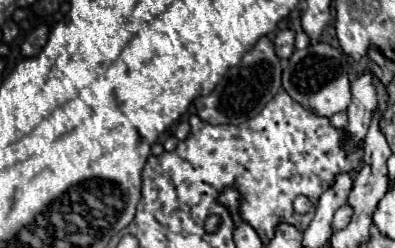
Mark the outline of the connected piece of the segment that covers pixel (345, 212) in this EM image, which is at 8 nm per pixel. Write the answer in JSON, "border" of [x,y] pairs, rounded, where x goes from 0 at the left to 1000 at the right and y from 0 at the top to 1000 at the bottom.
{"border":[[[881,827],[861,835],[861,843],[851,851],[851,867],[846,867],[841,915],[846,915],[846,923],[871,923],[871,915],[886,899],[886,875],[891,875],[891,835],[881,835]]]}

